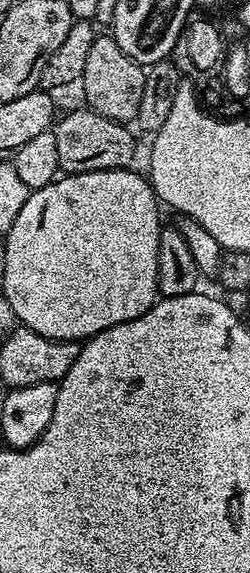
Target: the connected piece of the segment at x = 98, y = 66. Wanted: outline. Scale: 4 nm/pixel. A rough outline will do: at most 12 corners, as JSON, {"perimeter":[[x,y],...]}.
{"perimeter":[[111,36],[94,37],[80,89],[88,109],[129,124],[145,72]]}

